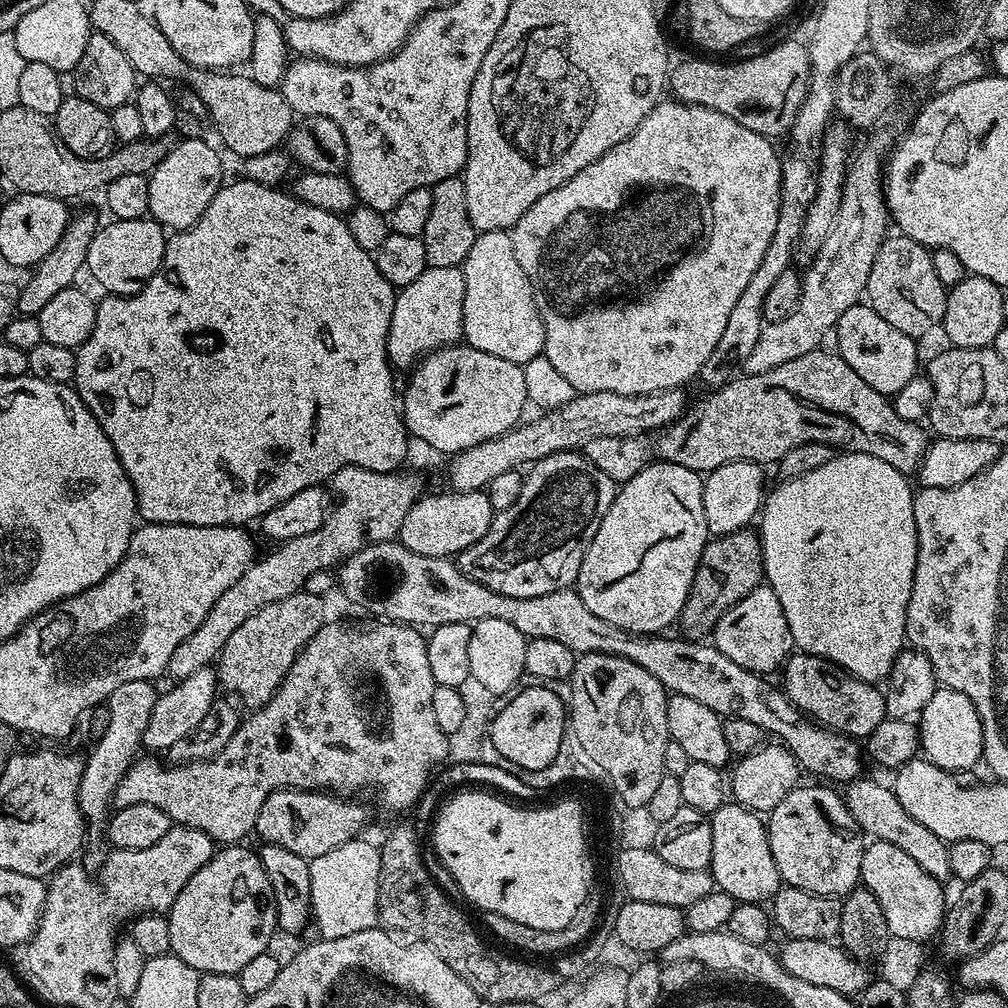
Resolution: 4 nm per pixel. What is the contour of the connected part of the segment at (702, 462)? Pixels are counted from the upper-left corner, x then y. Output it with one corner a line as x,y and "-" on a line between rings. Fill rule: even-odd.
824,351
802,354
802,358
782,362
782,366
774,366
774,370
766,370
757,376
740,374
737,380
729,379
709,391
712,393
705,400
698,401
693,408
691,405
655,437
657,440
653,442
652,448
660,455
657,457
661,461
707,474
735,460
753,460
755,464
768,466
771,460
772,463
779,462
786,450
794,446
818,442
833,445
840,450
870,454
874,458
882,458
882,462
890,462
894,470
905,474
915,473
930,443
925,425
901,418
889,397
874,390
874,386
862,382
862,378
858,378
858,374
854,374
854,370
850,370
850,366
846,366
846,362
835,351

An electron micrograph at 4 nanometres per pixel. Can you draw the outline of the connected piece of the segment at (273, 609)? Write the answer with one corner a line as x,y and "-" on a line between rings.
301,590
290,594
290,598
270,602
250,614
250,618
246,618
246,622
242,622
242,626
238,626
230,638
226,638
226,646
222,646
214,668
219,687
223,691
225,688
228,691
225,693
239,698
245,705
248,703
249,709
255,710
266,703
280,689
280,683
296,655
326,623
324,602
324,596
315,596

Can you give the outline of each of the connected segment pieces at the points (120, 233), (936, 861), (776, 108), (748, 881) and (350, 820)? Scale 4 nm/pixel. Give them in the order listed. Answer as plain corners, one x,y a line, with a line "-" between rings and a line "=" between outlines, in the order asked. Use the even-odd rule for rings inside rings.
113,219
112,224
97,227
94,238
90,242
90,248
86,254
86,272
89,272
98,283
105,289
105,293
114,296
132,296
138,290
144,288
144,284
154,278
154,274
162,266
164,261
164,245
166,243
166,229
154,219
143,220
117,220
=
857,778
851,781
842,792
850,814
854,814
854,822
858,822
861,832
869,837
890,842
898,846
898,850
906,850
906,854
910,854
910,858
914,858
914,862
918,862
918,866
922,866
926,874
930,874
938,881
947,881
952,876
948,844
942,838
938,838
938,834
926,830
922,822
914,822
914,818
906,814
902,802
898,802
895,791
889,785
887,788
876,780
864,779
=
784,40
757,56
748,56
745,60
736,60
733,64
715,64
715,59
684,60
673,67
670,72
670,92
675,99
684,104
701,104
710,110
718,110
718,114
726,114
726,118
734,118
734,122
742,122
746,130
754,130
754,134
762,134
769,138
777,138
791,133
792,123
808,93
808,83
812,77
812,67
807,47
796,40
=
729,802
711,813
710,819
714,834
710,871
715,887
742,904
764,904
771,901
776,891
782,887
782,881
778,866
774,866
774,854
770,854
768,826
761,813
=
281,790
270,794
270,798
266,798
266,802
262,802
262,810
258,810
258,818
256,819
256,826
254,829
255,835
260,835
259,838
265,844
273,844
274,846
286,846
286,850
294,850
294,854
303,856
305,860
312,861
314,857
326,854
330,850
334,850
338,846
342,846
346,842
357,839
361,835
360,832
364,828
364,823
368,820
368,812
360,804
355,804
355,799
352,798
337,798
335,795
329,794
324,790

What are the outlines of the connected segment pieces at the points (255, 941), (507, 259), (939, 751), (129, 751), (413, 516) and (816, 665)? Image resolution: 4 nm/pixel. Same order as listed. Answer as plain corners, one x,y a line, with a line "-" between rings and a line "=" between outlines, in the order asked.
244,846
219,849
182,886
174,906
166,915
170,926
171,955
201,974
239,974
242,966
269,951
272,935
277,935
276,903
259,855
=
507,231
479,233
474,246
470,246
470,254
466,254
462,267
466,278
466,302
462,306
463,339
466,343
471,348
486,350
486,354
494,354
494,358
506,358
506,362
521,366
530,362
530,358
541,355
544,351
544,323
538,314
526,270
522,270
522,266
518,266
518,258
514,258
511,235
=
943,686
937,687
930,702
926,703
918,715
918,727
923,755
934,766
945,768
953,774
961,774
976,763
981,763
984,754
982,722
974,702
970,702
966,694
=
134,679
131,682
124,682
118,689
111,692
106,701
108,708
108,725
104,733
96,740
92,753
84,760
84,769
80,775
80,789
78,790
78,802
80,812
84,815
89,825
103,825
110,815
113,807
112,795
116,792
118,782
132,761
137,759
144,743
146,722
150,722
150,714
154,714
157,688
151,681
=
445,490
445,492
436,492
433,496
428,494
421,495
416,501
415,506
406,514
406,518
400,527
399,543
404,544
414,554
426,554
427,556
442,556
452,558
462,550
471,548
474,542
478,542
486,534
486,530
492,525
493,518
492,507
488,501
487,491
478,492
454,492
=
793,654
783,665
783,672
782,687
793,706
833,732
842,732
853,738
867,738
887,717
884,693
875,683
857,680
829,660
807,654

